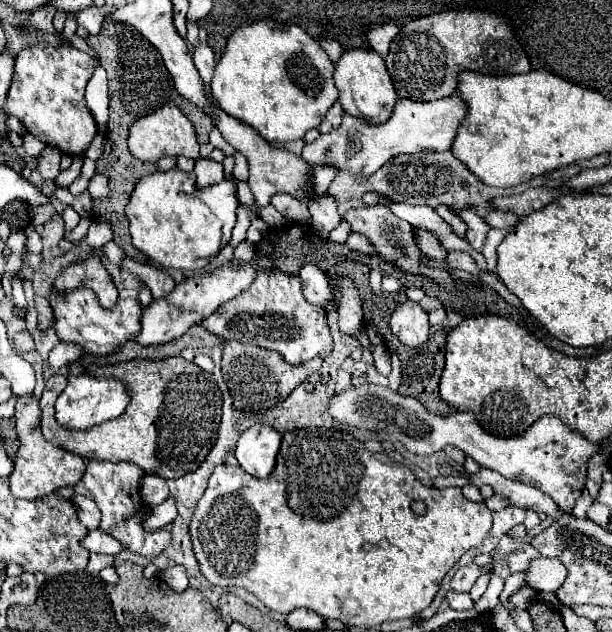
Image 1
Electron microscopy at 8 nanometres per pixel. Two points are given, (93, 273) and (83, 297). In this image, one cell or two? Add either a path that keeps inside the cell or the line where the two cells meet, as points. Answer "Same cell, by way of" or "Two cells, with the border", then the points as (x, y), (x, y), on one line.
Two cells, with the border (54, 285), (62, 292), (75, 290), (80, 288), (80, 286), (87, 286), (94, 290), (97, 294), (98, 302), (107, 309), (113, 308), (119, 298)

